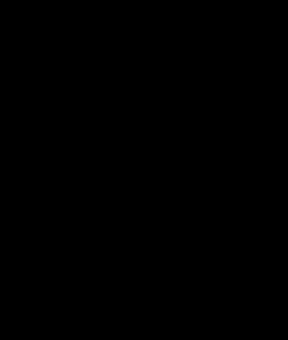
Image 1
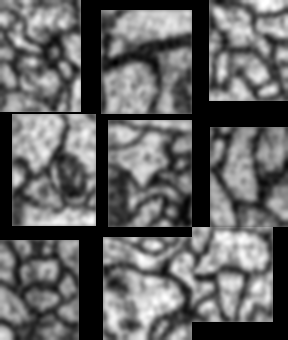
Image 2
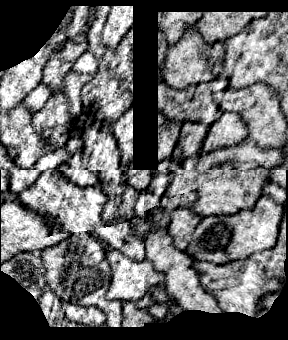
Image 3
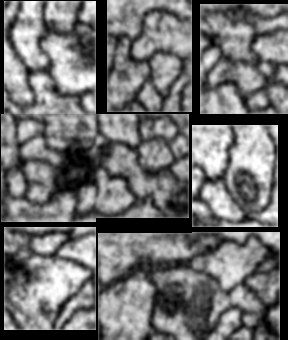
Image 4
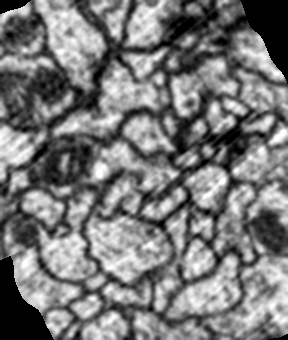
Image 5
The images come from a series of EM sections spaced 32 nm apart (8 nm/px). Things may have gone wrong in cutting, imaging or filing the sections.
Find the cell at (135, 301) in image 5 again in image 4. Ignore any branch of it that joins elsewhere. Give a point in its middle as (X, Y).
(248, 79)

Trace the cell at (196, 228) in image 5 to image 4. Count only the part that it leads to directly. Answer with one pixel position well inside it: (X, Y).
(148, 97)

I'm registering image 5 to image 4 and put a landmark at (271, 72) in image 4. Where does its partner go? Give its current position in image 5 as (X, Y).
(100, 303)

